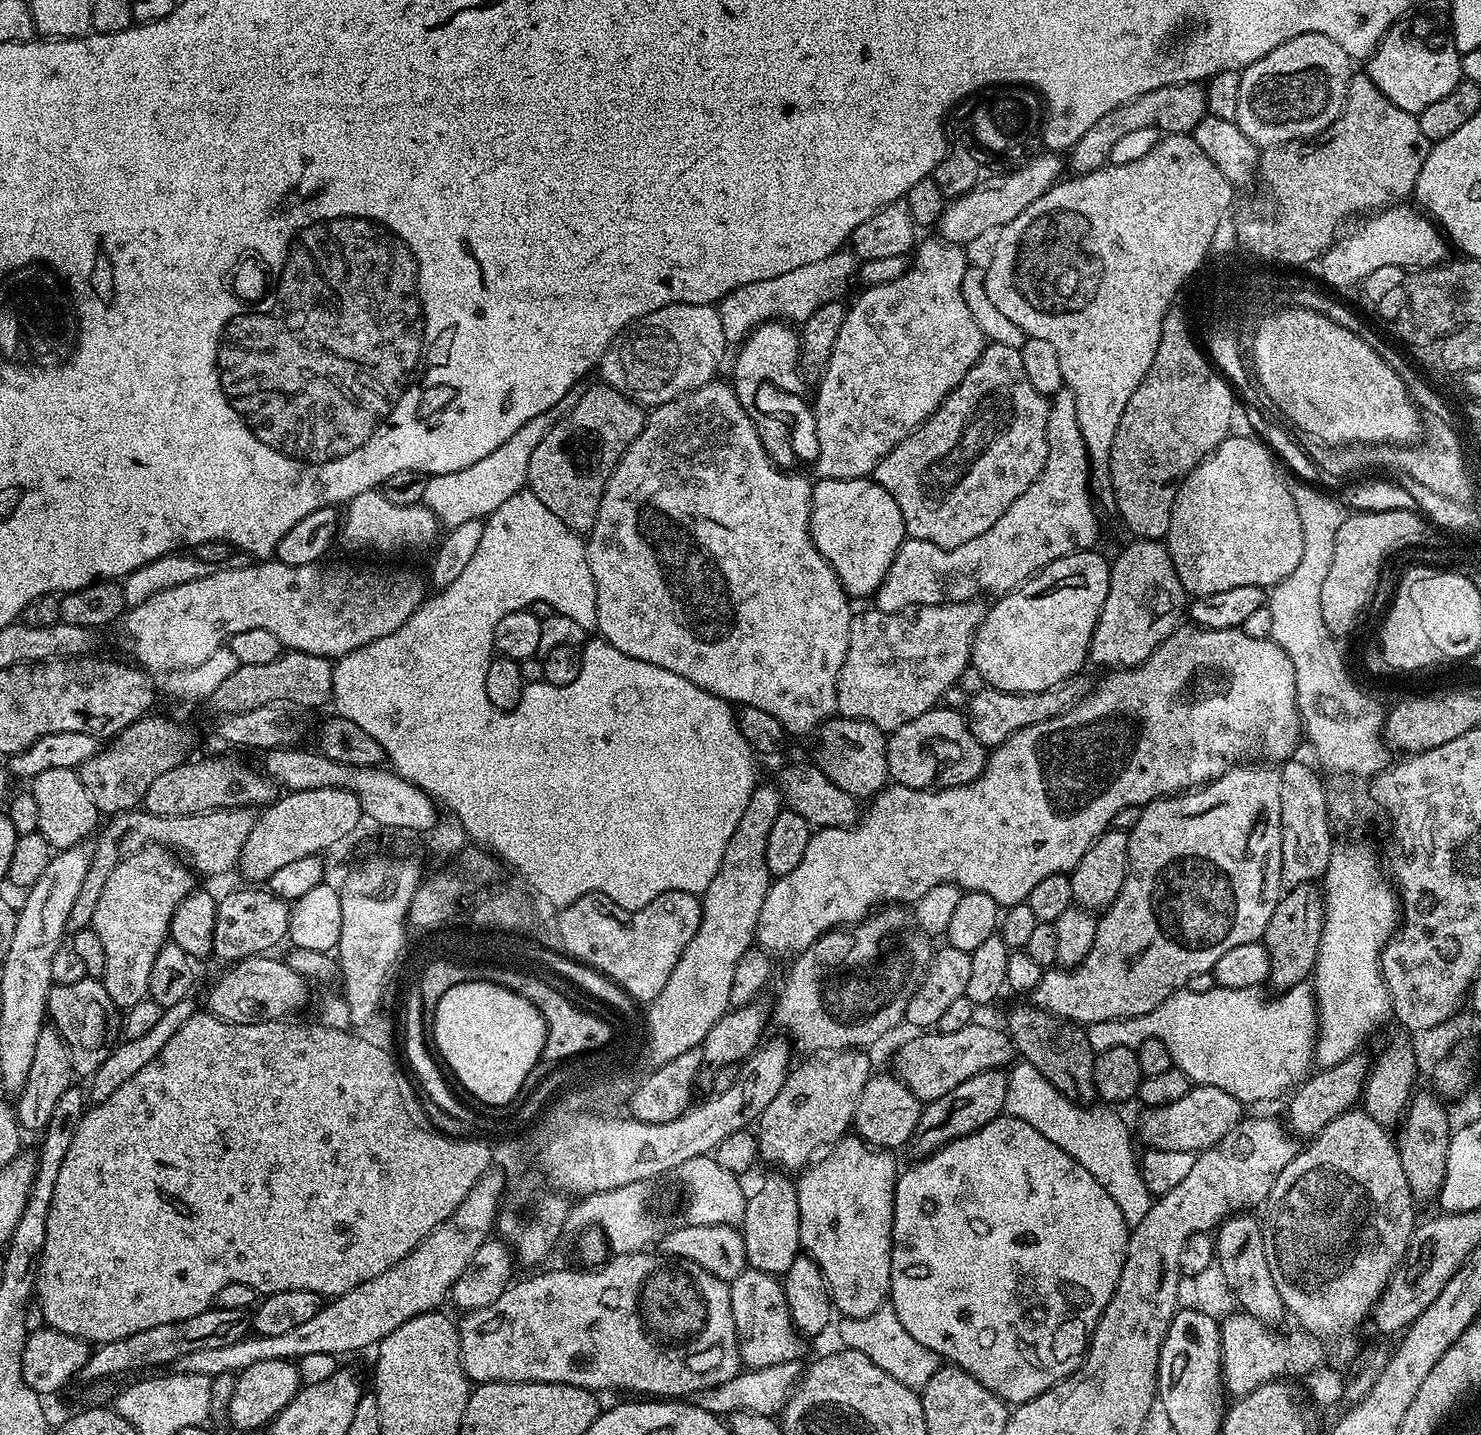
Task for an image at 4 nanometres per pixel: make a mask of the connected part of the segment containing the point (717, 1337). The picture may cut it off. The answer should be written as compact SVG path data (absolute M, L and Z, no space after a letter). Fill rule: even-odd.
M656 1250L613 1255L607 1262L584 1271L588 1272L571 1272L568 1268L560 1268L557 1272L540 1272L525 1280L517 1279L509 1284L502 1298L490 1302L490 1306L464 1312L458 1320L460 1361L469 1381L476 1384L569 1384L597 1394L603 1393L603 1388L625 1388L628 1392L636 1392L632 1394L643 1394L648 1398L688 1398L694 1391L730 1382L742 1371L734 1314L730 1306L729 1281L719 1280L694 1262L677 1260Z

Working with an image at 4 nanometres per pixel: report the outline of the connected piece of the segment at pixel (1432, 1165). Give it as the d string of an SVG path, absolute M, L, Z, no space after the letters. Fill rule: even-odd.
M1431 1089L1415 1091L1399 1125L1396 1141L1399 1161L1405 1171L1407 1185L1417 1203L1435 1201L1446 1178L1446 1159L1449 1154L1452 1125L1443 1099Z

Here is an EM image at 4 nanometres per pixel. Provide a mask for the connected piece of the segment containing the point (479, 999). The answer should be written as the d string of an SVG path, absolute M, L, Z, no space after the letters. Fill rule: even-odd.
M491 979L466 981L450 986L437 1003L433 1022L433 1038L437 1040L446 1068L456 1075L465 1093L481 1100L484 1106L513 1103L528 1075L538 1068L538 1053L544 1049L547 1026L538 1009L526 997L512 992Z

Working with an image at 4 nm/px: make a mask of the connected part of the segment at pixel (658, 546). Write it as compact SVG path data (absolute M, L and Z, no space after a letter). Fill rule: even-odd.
M719 382L703 384L702 387L696 388L692 392L687 392L685 396L679 396L665 404L655 405L647 413L644 429L638 434L638 438L634 438L634 442L630 442L630 446L622 454L614 474L610 474L610 478L606 482L606 490L602 494L602 502L598 506L598 518L594 522L592 531L587 533L586 536L590 573L593 575L594 586L597 588L597 624L595 631L597 633L601 632L604 635L601 636L603 643L622 650L622 654L626 654L630 658L638 658L642 662L650 662L662 670L670 670L674 674L682 674L682 678L694 682L694 686L714 694L720 700L727 700L733 706L757 708L758 710L766 710L766 714L774 714L774 718L778 718L778 722L782 722L785 733L792 735L793 732L796 736L808 736L813 731L813 735L821 725L837 715L836 687L838 686L838 674L842 670L842 662L846 658L846 650L848 649L850 626L852 625L854 615L853 601L848 593L845 592L838 574L828 565L826 558L822 558L822 554L812 541L812 535L810 534L810 510L812 509L813 481L811 479L807 480L800 473L800 470L779 468L771 460L762 446L762 438L758 438L758 430L752 421L753 413L737 398L735 387L731 383L728 384L719 384Z

